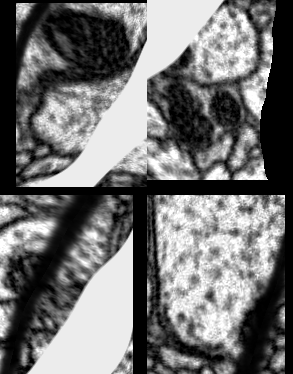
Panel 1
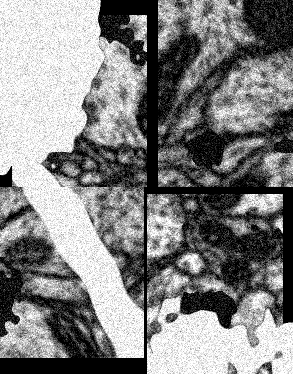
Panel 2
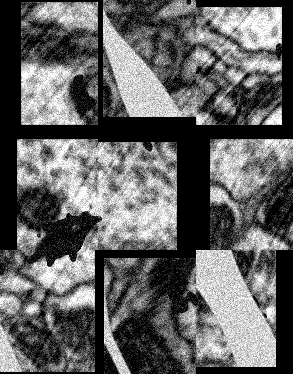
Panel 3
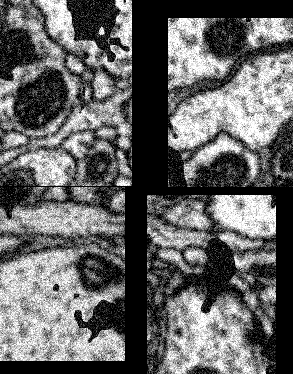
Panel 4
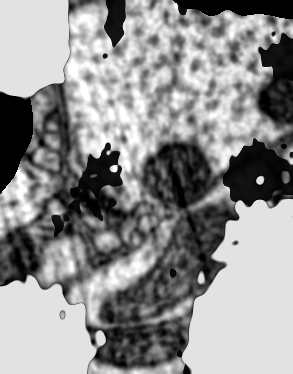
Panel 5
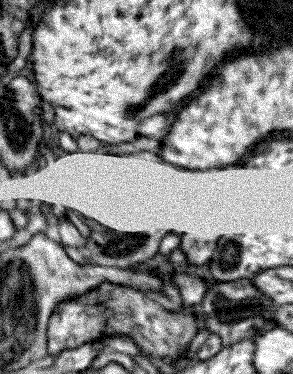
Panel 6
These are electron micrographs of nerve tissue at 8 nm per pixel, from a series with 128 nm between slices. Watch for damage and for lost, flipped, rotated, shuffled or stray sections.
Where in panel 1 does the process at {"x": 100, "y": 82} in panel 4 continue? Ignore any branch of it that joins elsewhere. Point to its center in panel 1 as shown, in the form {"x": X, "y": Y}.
{"x": 226, "y": 369}

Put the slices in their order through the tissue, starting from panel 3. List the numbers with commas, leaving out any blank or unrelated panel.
3, 4, 6, 2, 1, 5

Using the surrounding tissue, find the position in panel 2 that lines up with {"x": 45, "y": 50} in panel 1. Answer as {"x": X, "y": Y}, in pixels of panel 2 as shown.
{"x": 243, "y": 38}

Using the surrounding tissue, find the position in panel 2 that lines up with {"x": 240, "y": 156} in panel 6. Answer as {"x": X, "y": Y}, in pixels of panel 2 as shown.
{"x": 266, "y": 125}

